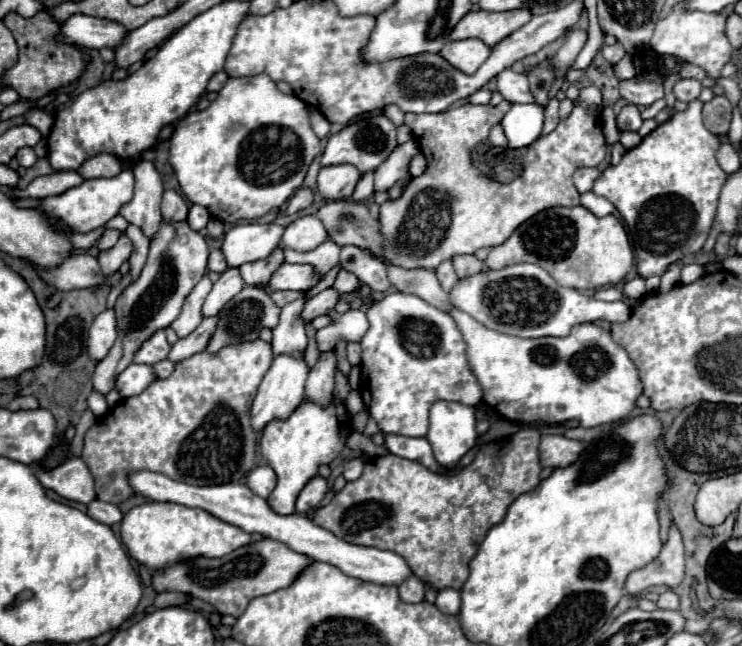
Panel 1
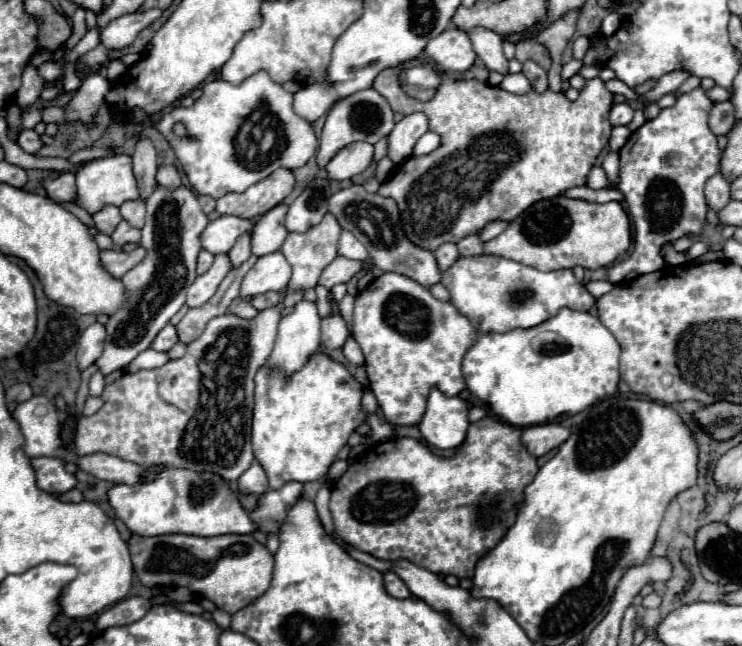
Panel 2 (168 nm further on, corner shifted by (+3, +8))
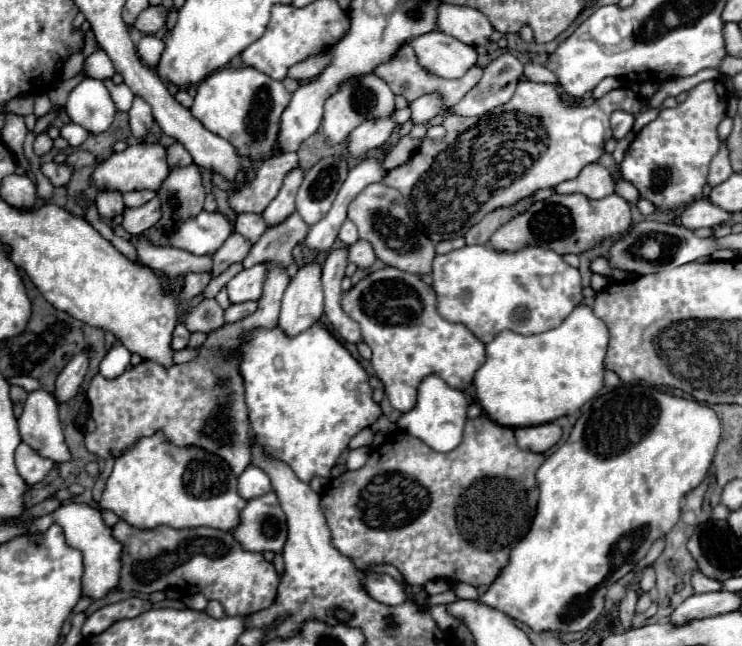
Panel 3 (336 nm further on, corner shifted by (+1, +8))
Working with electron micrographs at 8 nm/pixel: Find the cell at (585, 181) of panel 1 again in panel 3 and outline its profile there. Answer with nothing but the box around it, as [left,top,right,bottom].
[555,163,615,199]

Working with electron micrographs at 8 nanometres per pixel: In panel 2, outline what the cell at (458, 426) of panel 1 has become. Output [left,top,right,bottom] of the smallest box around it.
[419,389,467,449]

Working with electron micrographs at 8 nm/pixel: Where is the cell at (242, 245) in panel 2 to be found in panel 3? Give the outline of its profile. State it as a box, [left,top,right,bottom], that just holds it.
[235,213,267,243]

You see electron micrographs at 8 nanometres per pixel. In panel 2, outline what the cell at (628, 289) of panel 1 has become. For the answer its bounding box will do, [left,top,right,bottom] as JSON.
[587,281,615,297]

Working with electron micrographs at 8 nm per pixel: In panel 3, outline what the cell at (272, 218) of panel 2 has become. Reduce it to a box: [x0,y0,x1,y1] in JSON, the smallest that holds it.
[263,165,303,227]

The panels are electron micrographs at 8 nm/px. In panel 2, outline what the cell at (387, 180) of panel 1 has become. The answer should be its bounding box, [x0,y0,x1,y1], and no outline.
[387,113,427,165]

